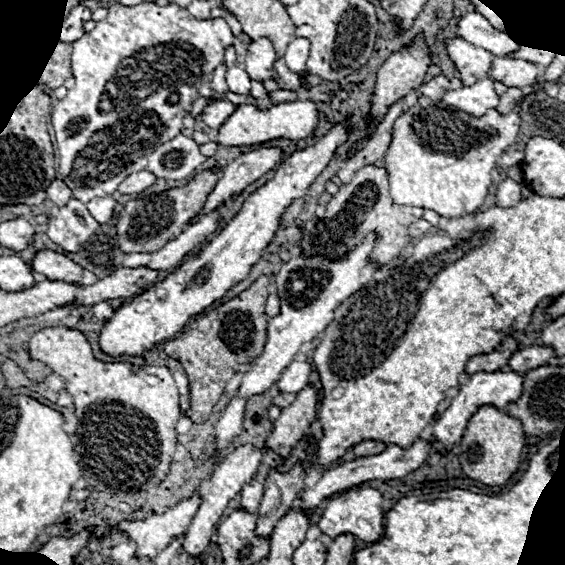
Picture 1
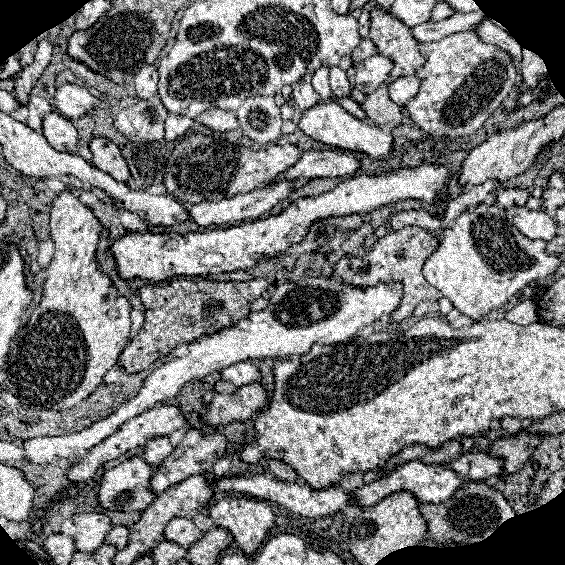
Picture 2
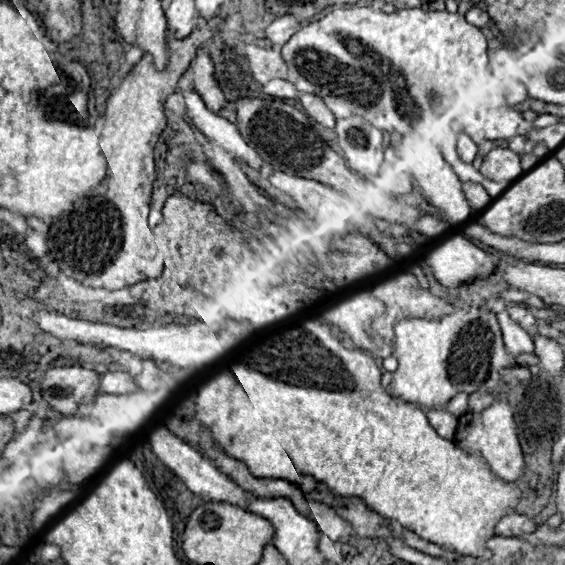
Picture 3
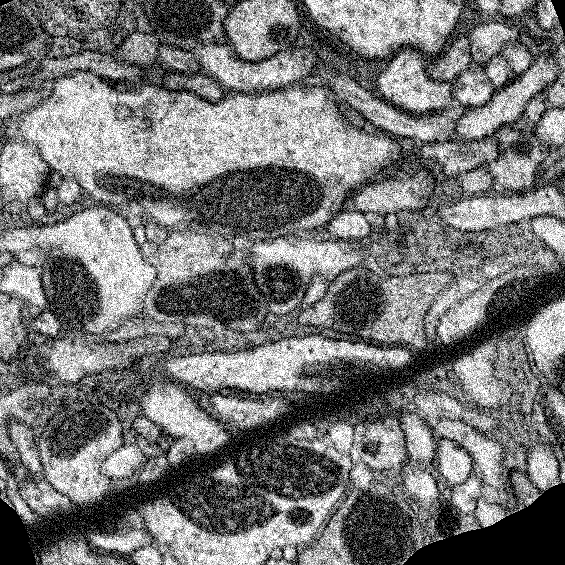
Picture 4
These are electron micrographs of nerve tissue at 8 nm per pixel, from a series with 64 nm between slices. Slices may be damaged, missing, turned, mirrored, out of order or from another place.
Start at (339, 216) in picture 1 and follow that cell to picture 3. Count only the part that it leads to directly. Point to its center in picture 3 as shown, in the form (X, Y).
(402, 294)

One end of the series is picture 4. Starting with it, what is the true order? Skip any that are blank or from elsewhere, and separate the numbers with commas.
4, 1, 2, 3

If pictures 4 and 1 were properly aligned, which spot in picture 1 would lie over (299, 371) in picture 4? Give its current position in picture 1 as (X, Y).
(233, 242)

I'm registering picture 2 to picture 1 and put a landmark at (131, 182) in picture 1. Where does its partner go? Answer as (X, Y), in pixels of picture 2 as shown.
(215, 118)

